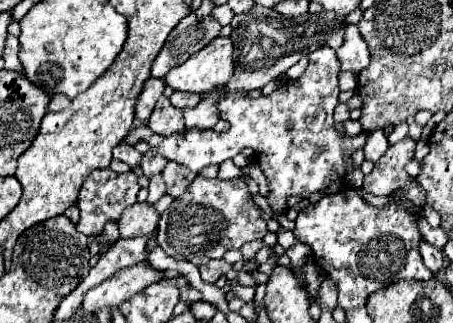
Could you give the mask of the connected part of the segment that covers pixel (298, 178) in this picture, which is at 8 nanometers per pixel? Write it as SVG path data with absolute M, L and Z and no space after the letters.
M322 46L310 54L310 64L308 64L306 72L292 84L288 82L286 86L280 86L276 92L272 92L272 96L262 96L262 98L252 100L244 94L244 90L228 92L226 96L222 96L218 100L218 114L222 120L230 122L230 128L224 134L216 134L214 130L186 130L186 134L182 138L178 138L178 136L166 138L158 146L158 150L168 160L174 160L174 162L184 164L190 170L198 172L202 166L222 164L226 158L234 158L242 148L250 148L254 152L254 158L256 158L260 170L264 172L264 176L268 180L270 208L274 210L276 216L286 214L286 210L288 210L286 202L290 196L308 198L312 192L324 190L334 180L342 180L344 172L346 172L344 170L344 152L362 148L366 142L364 134L350 138L350 136L340 136L334 128L332 114L334 114L334 108L338 104L338 94L340 94L338 72L340 72L340 62L336 58L336 52L328 46Z

